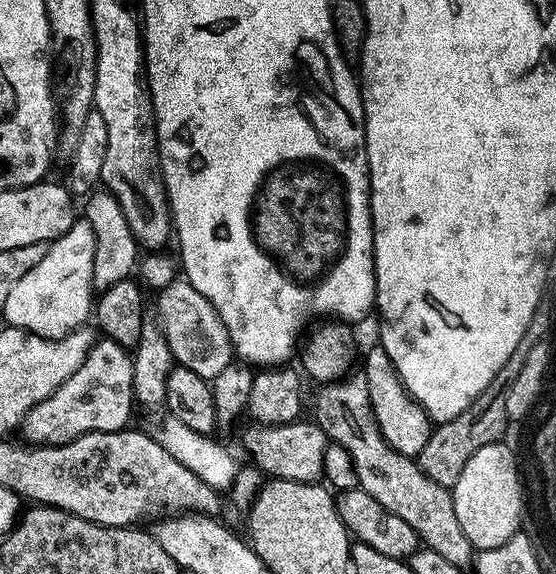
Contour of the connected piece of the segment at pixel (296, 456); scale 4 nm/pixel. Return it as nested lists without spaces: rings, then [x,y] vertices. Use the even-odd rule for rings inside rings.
[[[296,421],[293,423],[276,423],[274,425],[251,425],[243,435],[243,443],[252,455],[254,466],[264,476],[272,479],[288,479],[313,483],[323,479],[325,449],[329,442],[319,424],[314,421]]]

